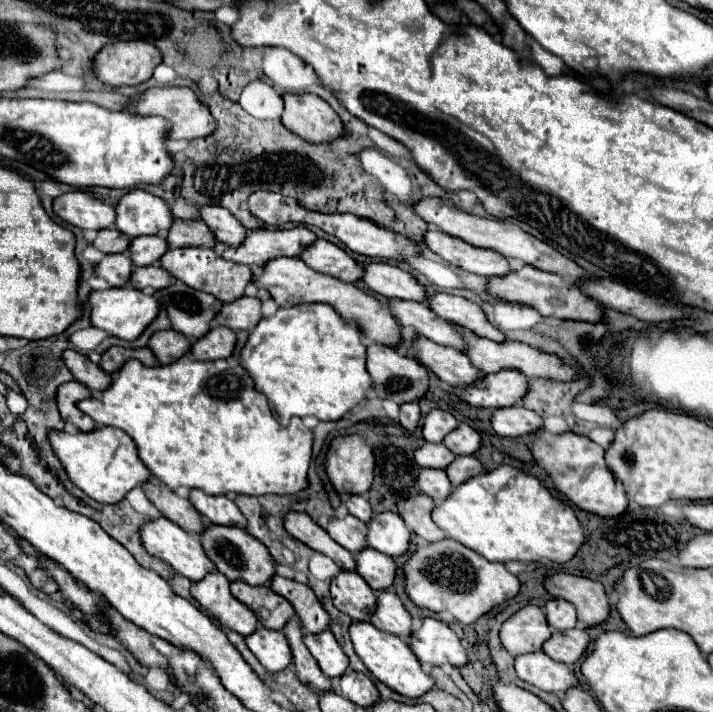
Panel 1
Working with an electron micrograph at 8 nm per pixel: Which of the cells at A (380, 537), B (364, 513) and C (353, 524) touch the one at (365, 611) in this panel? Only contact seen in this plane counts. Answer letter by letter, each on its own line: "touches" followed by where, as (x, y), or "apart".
A: apart
B: apart
C: apart

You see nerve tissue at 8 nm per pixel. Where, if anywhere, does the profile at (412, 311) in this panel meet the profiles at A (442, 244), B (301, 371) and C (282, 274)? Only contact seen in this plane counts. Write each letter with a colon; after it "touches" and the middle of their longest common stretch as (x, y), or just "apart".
A: apart
B: apart
C: touches (395, 317)

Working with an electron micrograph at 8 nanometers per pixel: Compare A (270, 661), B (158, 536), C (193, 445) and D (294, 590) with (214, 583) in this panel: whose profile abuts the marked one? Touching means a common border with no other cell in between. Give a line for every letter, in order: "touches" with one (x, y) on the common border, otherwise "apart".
A: touches (253, 631)
B: touches (204, 576)
C: apart
D: apart

